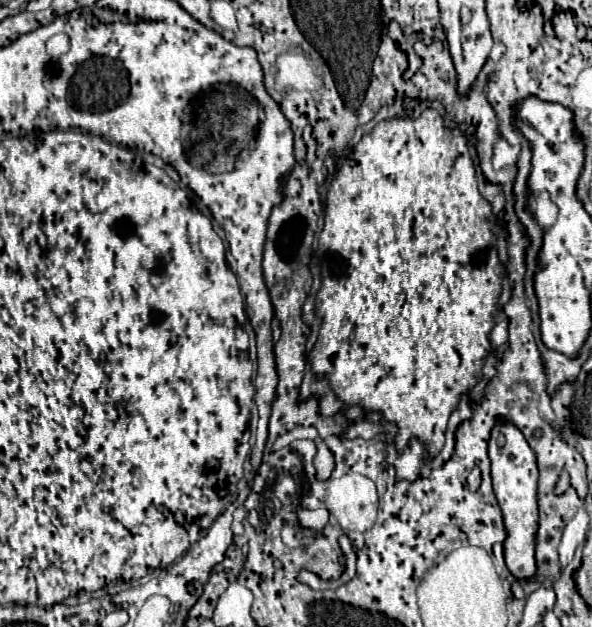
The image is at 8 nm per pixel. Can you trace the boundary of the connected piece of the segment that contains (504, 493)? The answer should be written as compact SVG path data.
M498 423L492 431L488 455L492 461L492 483L498 505L502 509L506 539L504 539L504 561L508 571L516 579L532 579L538 571L534 547L536 547L536 529L538 529L538 501L536 501L536 483L538 467L536 455L526 443L524 435L510 423Z

